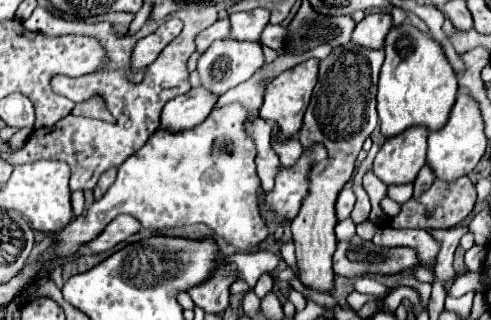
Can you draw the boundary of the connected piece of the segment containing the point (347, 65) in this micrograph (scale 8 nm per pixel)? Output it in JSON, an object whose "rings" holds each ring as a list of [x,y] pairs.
{"rings":[[[354,43],[336,47],[326,59],[320,61],[320,77],[314,87],[312,101],[306,109],[304,125],[298,133],[302,147],[308,147],[308,143],[324,143],[328,147],[328,159],[324,163],[318,163],[316,171],[312,171],[312,187],[308,199],[304,199],[304,207],[292,221],[300,281],[310,289],[328,295],[334,289],[334,269],[332,269],[332,255],[336,251],[334,201],[340,189],[354,173],[354,163],[362,149],[364,139],[370,137],[370,133],[378,125],[376,83],[382,61],[384,61],[384,49],[368,51],[364,47],[356,47]]]}

